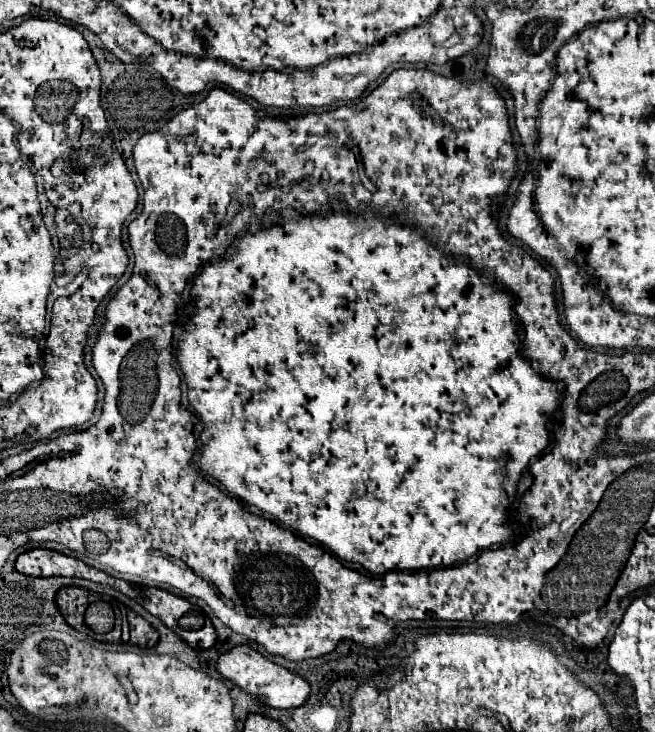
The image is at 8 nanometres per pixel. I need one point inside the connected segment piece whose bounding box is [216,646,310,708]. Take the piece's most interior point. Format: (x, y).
(275, 686)

